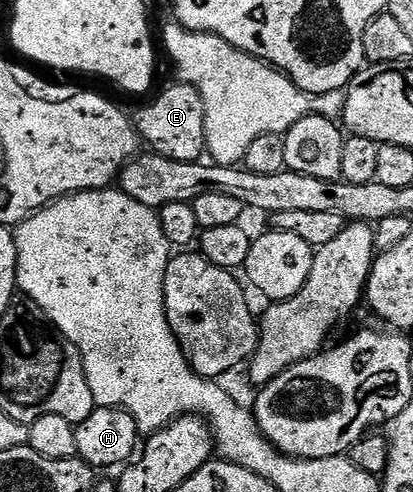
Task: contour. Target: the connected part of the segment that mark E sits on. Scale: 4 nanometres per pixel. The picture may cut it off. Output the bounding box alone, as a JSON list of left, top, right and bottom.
[135,83,206,161]

